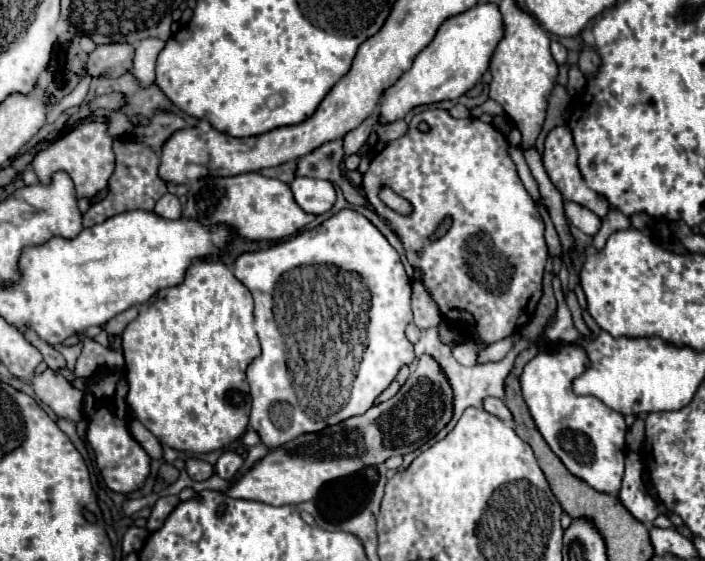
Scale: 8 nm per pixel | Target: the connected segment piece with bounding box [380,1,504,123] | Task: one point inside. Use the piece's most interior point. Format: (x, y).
(455, 61)

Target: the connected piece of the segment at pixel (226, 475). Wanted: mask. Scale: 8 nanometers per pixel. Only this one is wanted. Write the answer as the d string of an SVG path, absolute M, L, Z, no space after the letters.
M224 451L216 463L216 473L222 479L232 479L240 467L242 467L242 457L236 451Z

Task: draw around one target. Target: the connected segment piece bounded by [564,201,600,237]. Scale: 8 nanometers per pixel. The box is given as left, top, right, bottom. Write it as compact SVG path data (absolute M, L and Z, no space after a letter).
M564 201L564 213L570 219L570 223L576 225L586 235L594 237L598 233L600 217L596 217L596 213L592 213L590 209L586 209L582 205L576 205L574 201Z

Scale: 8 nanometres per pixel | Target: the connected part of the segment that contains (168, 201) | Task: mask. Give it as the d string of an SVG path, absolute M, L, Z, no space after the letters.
M166 193L164 197L158 199L158 203L154 207L154 213L160 215L160 217L164 217L164 219L180 219L182 205L180 205L180 201L178 201L176 195Z

